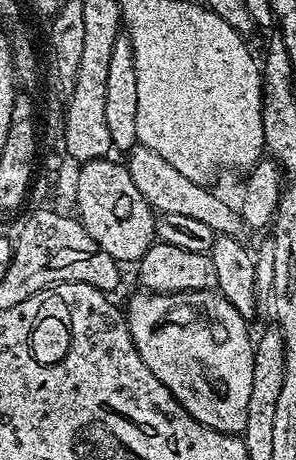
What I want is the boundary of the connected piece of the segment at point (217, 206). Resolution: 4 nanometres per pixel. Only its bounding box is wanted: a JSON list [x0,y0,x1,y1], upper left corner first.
[125,146,245,236]

